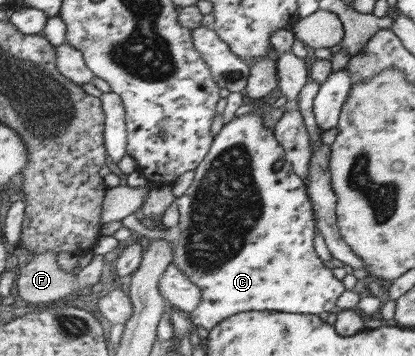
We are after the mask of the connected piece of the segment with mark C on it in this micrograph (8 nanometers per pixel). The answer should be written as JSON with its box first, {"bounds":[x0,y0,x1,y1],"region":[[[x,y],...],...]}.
{"bounds":[173,112,345,332],"region":[[[263,112],[233,117],[214,137],[208,156],[194,171],[193,183],[176,201],[180,209],[180,236],[173,243],[173,263],[201,288],[201,303],[190,312],[190,320],[208,332],[228,317],[249,311],[325,316],[345,293],[345,285],[325,267],[317,253],[312,199],[304,179],[286,158],[275,130],[265,128]]]}

